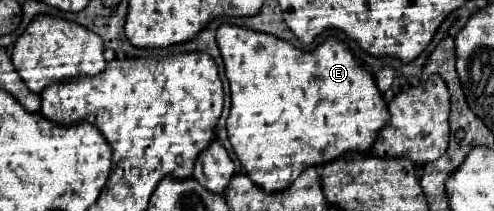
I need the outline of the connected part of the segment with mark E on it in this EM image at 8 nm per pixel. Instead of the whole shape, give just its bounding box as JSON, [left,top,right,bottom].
[217,23,389,191]

